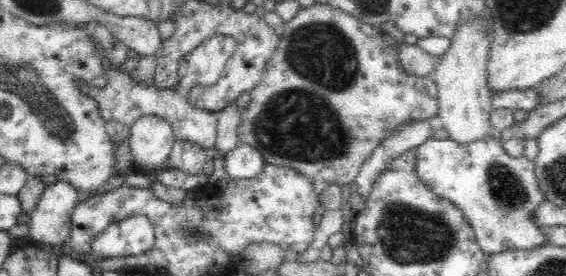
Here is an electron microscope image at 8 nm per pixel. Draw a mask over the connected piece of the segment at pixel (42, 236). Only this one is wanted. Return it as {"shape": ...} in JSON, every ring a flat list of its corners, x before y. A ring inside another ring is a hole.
{"shape":[[62,180,44,188,38,204,30,212,29,236,36,245,58,248,70,238,70,216,79,194,78,189]]}

